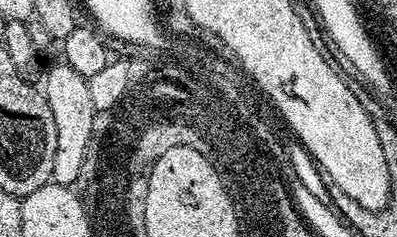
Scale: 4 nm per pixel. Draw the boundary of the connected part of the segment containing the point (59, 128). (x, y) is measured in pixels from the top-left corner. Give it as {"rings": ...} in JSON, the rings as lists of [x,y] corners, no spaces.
{"rings":[[[66,64],[47,67],[42,78],[42,93],[48,99],[50,112],[54,112],[54,132],[58,136],[58,148],[54,152],[54,172],[52,181],[59,186],[76,184],[82,172],[86,150],[90,144],[90,132],[94,128],[94,100],[90,100],[88,80],[78,76],[74,68]]]}

